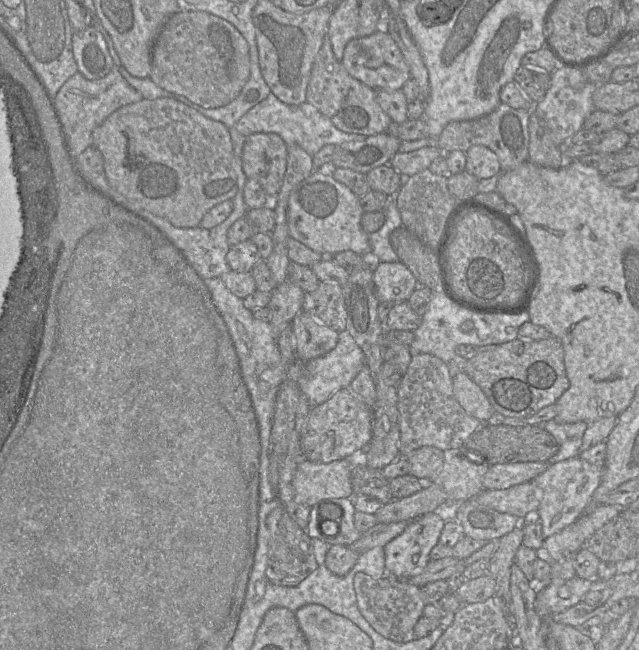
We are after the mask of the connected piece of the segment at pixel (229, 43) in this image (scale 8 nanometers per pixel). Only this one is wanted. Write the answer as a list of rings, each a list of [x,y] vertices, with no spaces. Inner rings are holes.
[[[178,11],[158,34],[149,78],[159,87],[187,97],[204,108],[225,106],[237,98],[250,76],[249,45],[230,22],[209,12]]]

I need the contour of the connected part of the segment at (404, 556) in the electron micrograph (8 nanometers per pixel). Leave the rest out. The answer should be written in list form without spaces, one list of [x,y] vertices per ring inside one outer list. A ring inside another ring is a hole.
[[[442,509],[426,513],[408,522],[404,531],[383,547],[388,575],[399,580],[407,580],[426,567],[430,561],[430,552],[439,543],[441,532],[446,523],[441,513]]]

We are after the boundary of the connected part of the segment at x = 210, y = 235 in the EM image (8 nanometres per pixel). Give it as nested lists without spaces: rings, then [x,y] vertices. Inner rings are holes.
[[[239,187],[237,190],[236,195],[232,199],[234,205],[232,212],[222,223],[212,228],[202,228],[200,226],[190,228],[176,227],[167,219],[156,216],[149,211],[139,212],[138,215],[156,226],[183,254],[188,263],[202,279],[219,278],[222,274],[231,271],[226,259],[230,248],[227,240],[228,229],[237,219],[245,216],[248,210],[243,197],[244,187]]]

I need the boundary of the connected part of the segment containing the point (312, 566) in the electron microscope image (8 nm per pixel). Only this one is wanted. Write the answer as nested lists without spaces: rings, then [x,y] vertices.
[[[282,504],[269,513],[266,525],[270,533],[266,577],[274,585],[295,587],[317,569],[311,538],[293,521]]]

